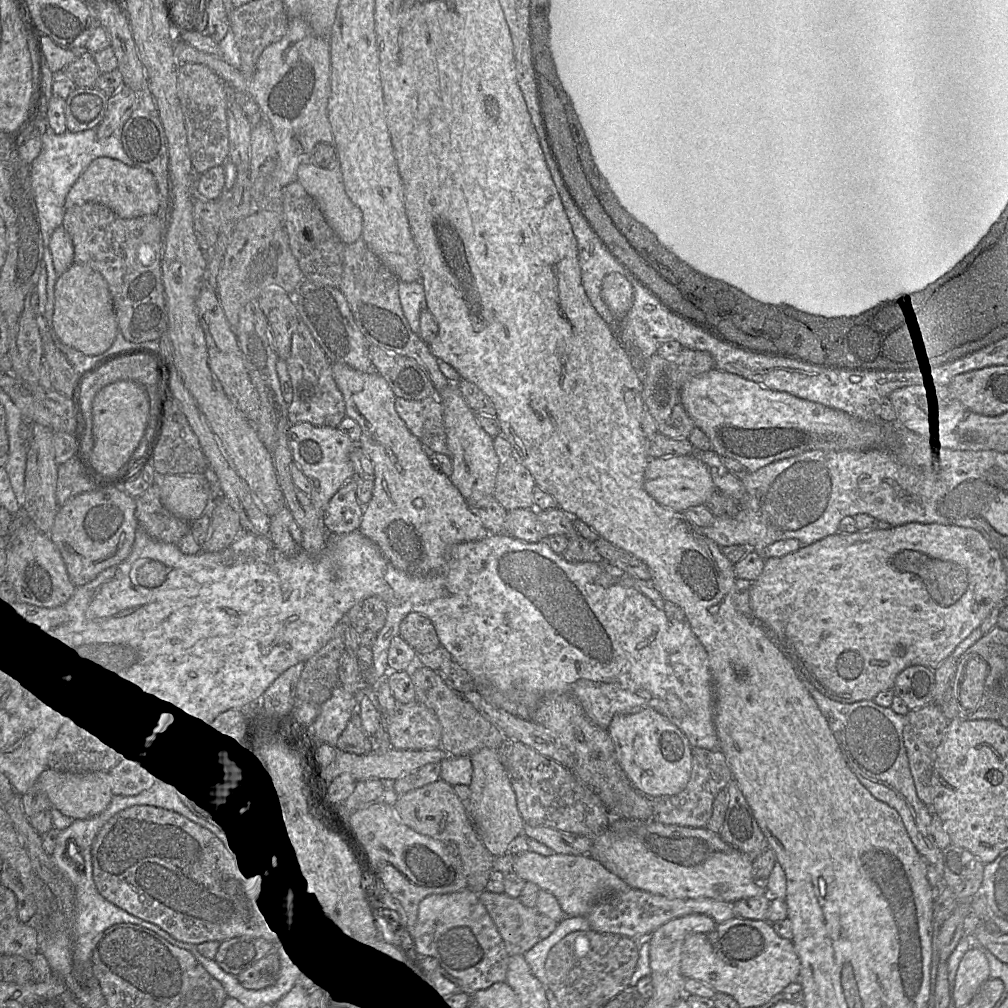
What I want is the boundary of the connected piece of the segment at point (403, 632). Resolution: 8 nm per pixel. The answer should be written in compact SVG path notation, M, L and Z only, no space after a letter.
M410 613L401 621L398 636L416 655L429 653L440 647L432 622L418 613Z

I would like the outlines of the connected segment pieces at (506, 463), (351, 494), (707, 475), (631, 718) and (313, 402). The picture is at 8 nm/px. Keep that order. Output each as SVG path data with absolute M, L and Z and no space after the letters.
M502 434L493 438L499 458L494 498L506 510L534 508L535 480Z
M350 479L329 501L323 517L328 534L343 535L359 530L363 509L358 504L356 490L356 483Z
M694 455L650 459L644 471L643 486L659 504L675 512L704 504L716 490L709 468Z
M650 707L632 714L616 715L610 722L607 732L613 742L620 767L640 794L648 798L672 796L686 787L692 769L692 746L685 734L665 716Z
M302 320L292 334L291 353L286 364L293 389L293 398L288 406L289 423L307 422L337 428L346 416L344 397L334 380L332 363Z

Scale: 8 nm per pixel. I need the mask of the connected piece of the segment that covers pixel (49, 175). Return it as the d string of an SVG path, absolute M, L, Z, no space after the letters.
M48 125L42 136L42 150L30 165L31 187L38 211L43 241L50 241L53 231L62 225L66 211L66 196L82 172L99 157L116 159L129 167L135 163L127 156L121 144L122 129L99 140L95 129L55 134Z

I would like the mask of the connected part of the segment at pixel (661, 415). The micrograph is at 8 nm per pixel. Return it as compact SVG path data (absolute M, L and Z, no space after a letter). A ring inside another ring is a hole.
M683 349L677 356L663 358L653 355L647 360L643 382L643 402L645 411L654 418L658 433L675 440L688 439L697 428L681 402L681 390L692 378L716 369L713 357L703 351Z

